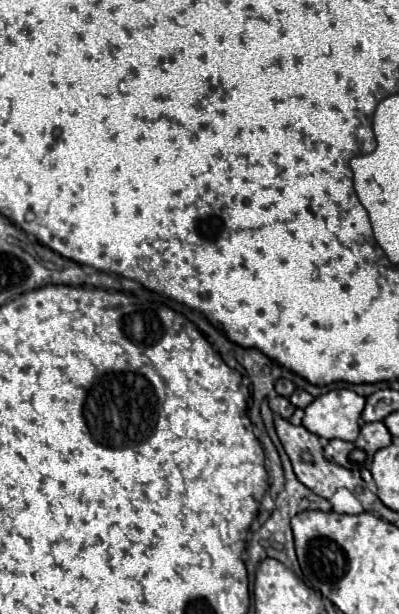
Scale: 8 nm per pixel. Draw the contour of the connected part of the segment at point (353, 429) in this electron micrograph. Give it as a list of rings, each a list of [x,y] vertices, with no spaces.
[[[331,390],[315,398],[303,416],[303,426],[327,440],[349,440],[359,436],[359,418],[365,406],[365,398],[353,390]]]

